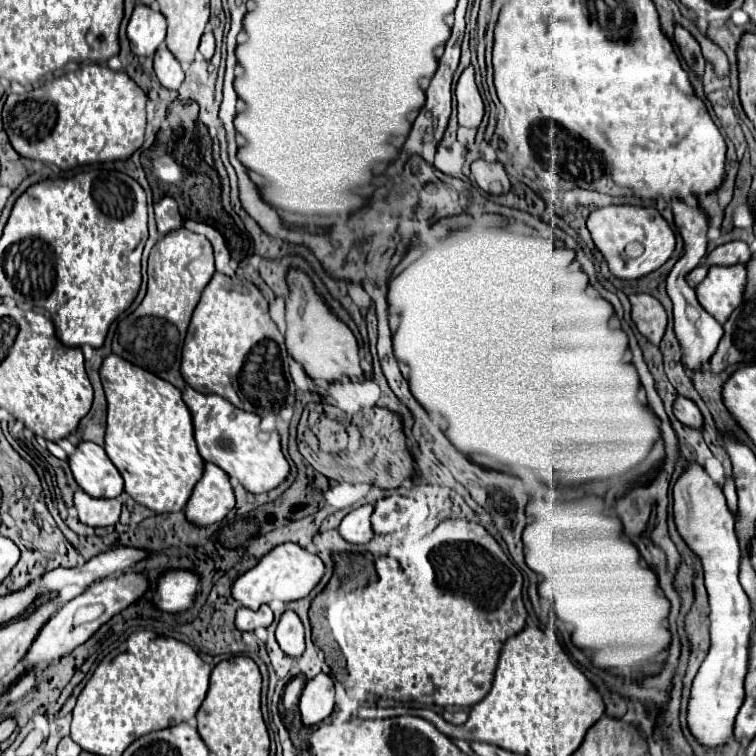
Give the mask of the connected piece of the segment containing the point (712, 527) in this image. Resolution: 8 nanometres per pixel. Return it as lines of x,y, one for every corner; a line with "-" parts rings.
688,463
674,485
674,519
678,533
688,543
688,547
702,559
704,577
706,577
706,591
710,599
710,653
704,659
698,675
694,677
690,701
688,701
688,729
696,737
698,743
708,747
708,751
724,747
734,731
734,719
744,703
744,677
748,673
748,653
750,653
750,635
754,631
754,623
750,619
752,607
748,595
744,593
738,581
738,567
740,567
740,547
736,541
734,531
734,515
728,511
726,497
722,487
712,481
706,469
700,463

